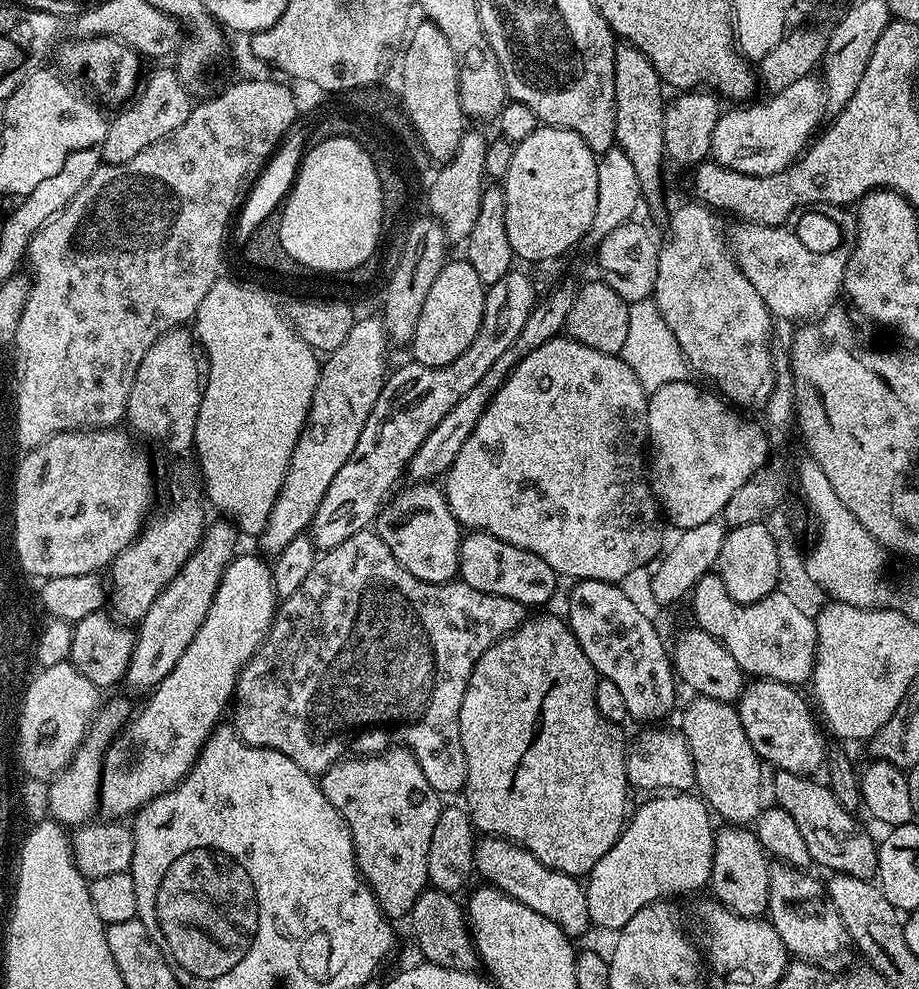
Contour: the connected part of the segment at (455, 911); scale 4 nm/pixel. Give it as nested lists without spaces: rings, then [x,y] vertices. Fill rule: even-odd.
[[[427,887],[414,902],[410,913],[412,932],[416,935],[416,944],[425,961],[450,970],[471,972],[478,964],[478,953],[472,939],[470,925],[465,909],[455,895],[440,892],[434,887]]]

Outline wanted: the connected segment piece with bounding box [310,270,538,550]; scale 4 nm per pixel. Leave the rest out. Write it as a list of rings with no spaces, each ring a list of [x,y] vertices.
[[[519,270],[510,271],[487,285],[478,334],[474,342],[470,342],[466,351],[458,354],[458,358],[454,358],[454,362],[437,368],[427,368],[424,364],[407,362],[408,364],[402,365],[394,376],[389,375],[385,379],[384,390],[378,402],[374,402],[374,410],[370,418],[366,418],[366,426],[362,426],[362,438],[358,438],[358,446],[354,446],[354,454],[350,454],[350,458],[346,458],[346,466],[342,466],[342,470],[334,474],[334,482],[330,482],[330,490],[326,490],[326,498],[322,498],[316,517],[312,520],[310,534],[317,549],[337,548],[342,542],[346,542],[346,538],[350,538],[356,532],[365,531],[381,515],[390,496],[388,491],[399,482],[400,476],[402,480],[407,473],[408,464],[414,458],[418,446],[422,446],[430,430],[434,430],[434,426],[438,426],[438,422],[442,422],[442,418],[450,414],[450,406],[460,404],[464,400],[460,392],[463,392],[466,398],[471,397],[475,388],[483,382],[484,375],[491,370],[492,364],[498,363],[512,347],[517,346],[519,334],[522,333],[523,326],[531,317],[532,309],[537,303],[538,295],[536,296],[536,288],[532,285],[531,278]]]

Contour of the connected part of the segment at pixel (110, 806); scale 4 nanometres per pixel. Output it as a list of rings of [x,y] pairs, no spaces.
[[[237,555],[228,563],[224,576],[220,579],[214,602],[206,614],[206,622],[202,622],[198,634],[194,634],[194,642],[186,646],[186,654],[178,658],[178,666],[174,666],[174,670],[170,670],[170,674],[156,687],[151,695],[153,697],[150,704],[141,716],[137,720],[135,717],[123,729],[119,737],[120,744],[118,740],[115,745],[116,752],[114,748],[109,757],[106,789],[102,798],[103,811],[106,810],[112,815],[109,817],[131,817],[144,805],[157,800],[162,793],[171,792],[195,766],[204,743],[212,737],[212,733],[221,723],[220,715],[223,714],[224,707],[227,704],[229,707],[233,703],[236,695],[236,680],[239,679],[240,672],[248,665],[249,658],[260,649],[260,643],[272,626],[278,607],[276,589],[278,588],[274,583],[273,569],[269,561],[259,560],[256,556]]]

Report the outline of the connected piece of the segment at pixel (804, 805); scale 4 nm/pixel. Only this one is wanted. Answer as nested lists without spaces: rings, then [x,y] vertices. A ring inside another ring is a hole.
[[[783,770],[775,773],[777,776],[772,780],[772,792],[776,795],[775,803],[779,807],[785,808],[790,814],[790,818],[794,818],[794,823],[798,825],[798,830],[802,830],[802,839],[806,841],[806,850],[810,850],[813,861],[824,868],[832,868],[833,873],[844,872],[847,876],[864,876],[864,860],[868,866],[875,865],[876,854],[878,851],[877,841],[872,841],[872,836],[868,832],[864,832],[864,828],[855,820],[853,813],[845,809],[839,804],[838,798],[829,788],[827,783],[815,784],[815,779],[805,778],[803,775],[795,772],[786,772]]]

